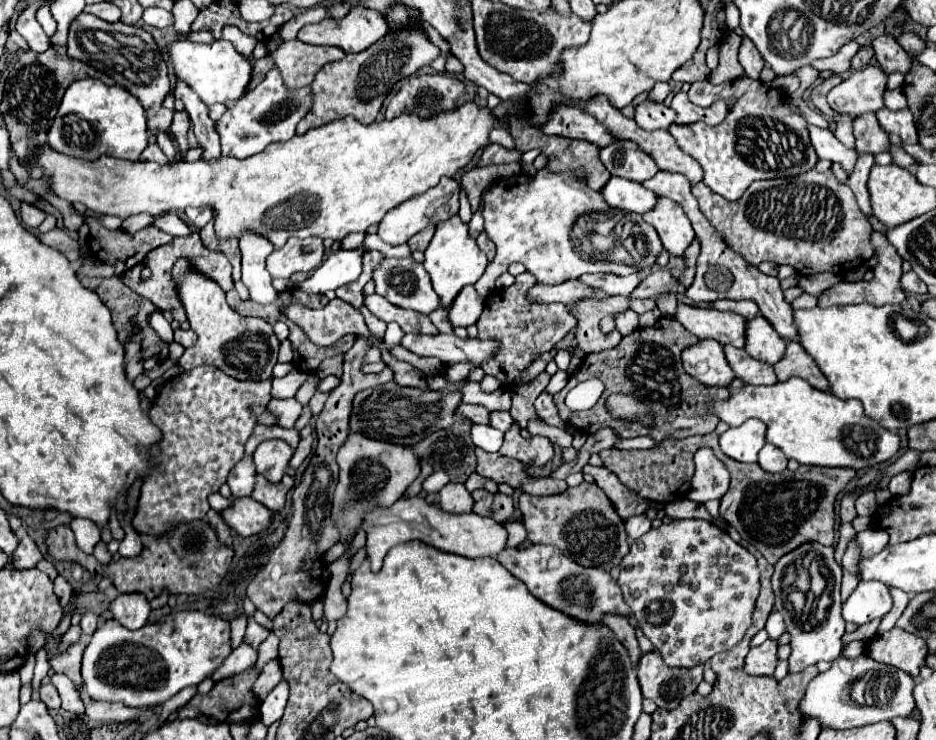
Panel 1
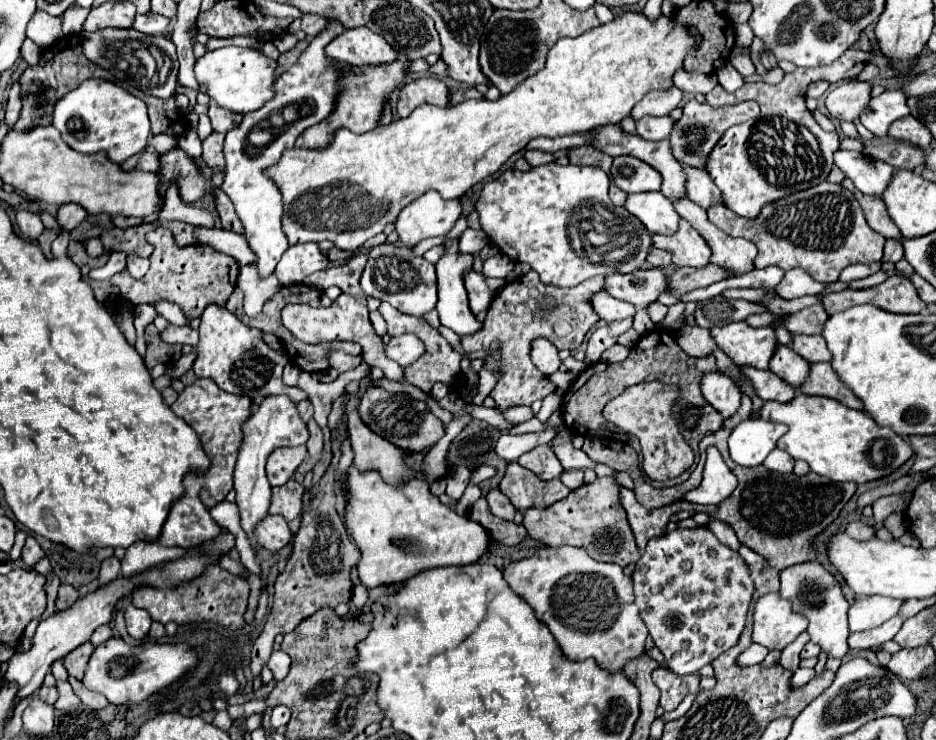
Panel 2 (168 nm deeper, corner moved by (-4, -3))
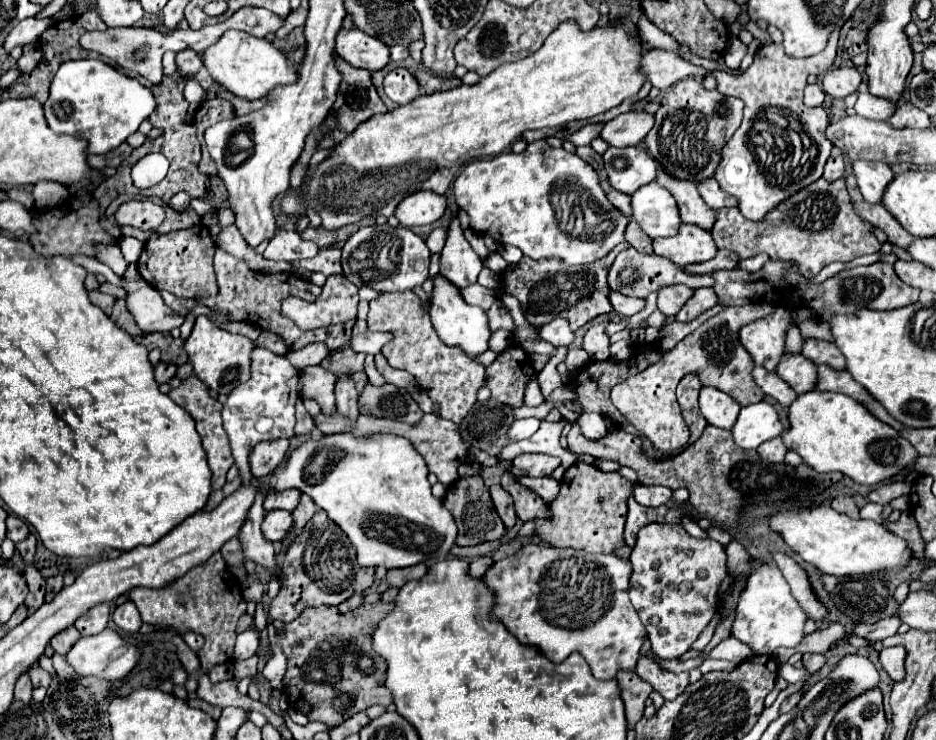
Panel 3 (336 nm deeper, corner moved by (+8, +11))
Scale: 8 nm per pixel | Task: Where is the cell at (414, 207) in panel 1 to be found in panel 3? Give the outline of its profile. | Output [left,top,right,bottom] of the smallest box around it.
[395,191,445,227]

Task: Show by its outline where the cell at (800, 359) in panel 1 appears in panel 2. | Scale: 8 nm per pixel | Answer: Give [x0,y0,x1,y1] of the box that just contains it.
[799,363,865,411]

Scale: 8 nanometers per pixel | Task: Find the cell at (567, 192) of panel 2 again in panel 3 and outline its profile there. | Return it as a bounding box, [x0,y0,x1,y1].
[453,141,629,265]

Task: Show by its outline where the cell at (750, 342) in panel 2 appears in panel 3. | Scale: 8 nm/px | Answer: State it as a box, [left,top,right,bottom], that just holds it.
[739,307,791,371]

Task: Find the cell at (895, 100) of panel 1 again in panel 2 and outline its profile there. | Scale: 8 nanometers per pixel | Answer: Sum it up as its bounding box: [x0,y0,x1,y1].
[861,91,909,139]

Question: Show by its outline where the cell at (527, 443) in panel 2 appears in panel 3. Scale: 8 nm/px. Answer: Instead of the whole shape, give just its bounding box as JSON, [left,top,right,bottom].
[507,419,539,441]

